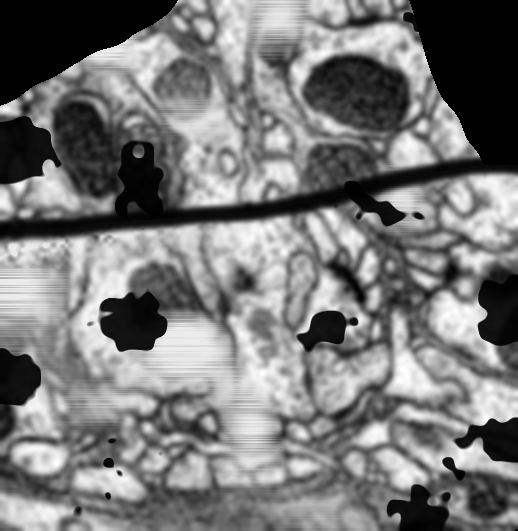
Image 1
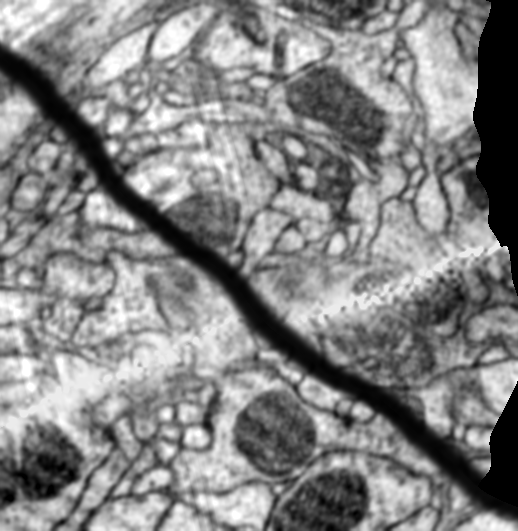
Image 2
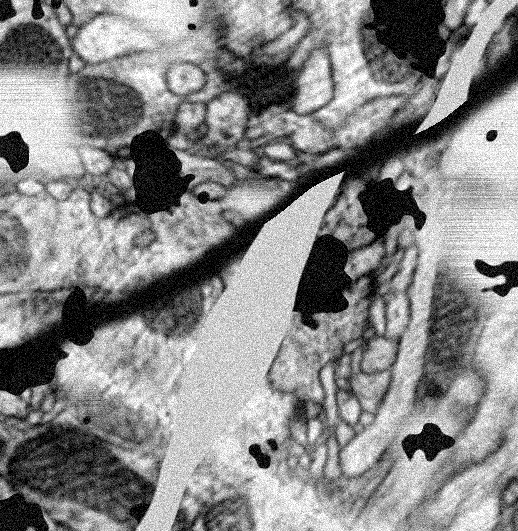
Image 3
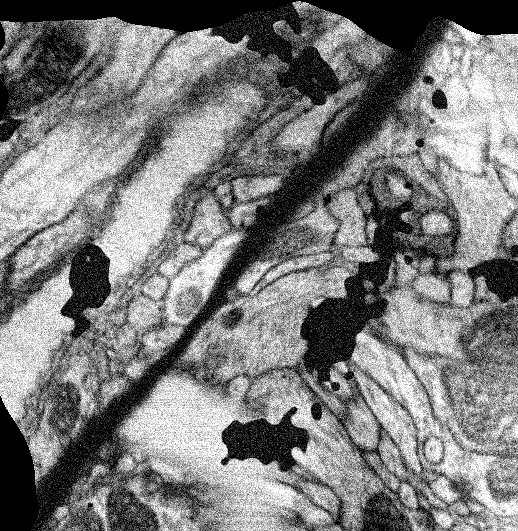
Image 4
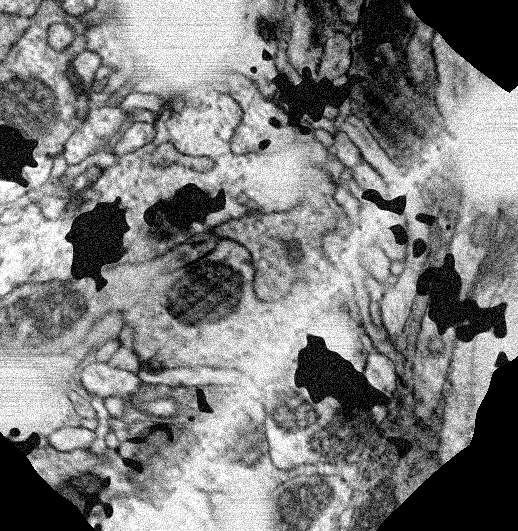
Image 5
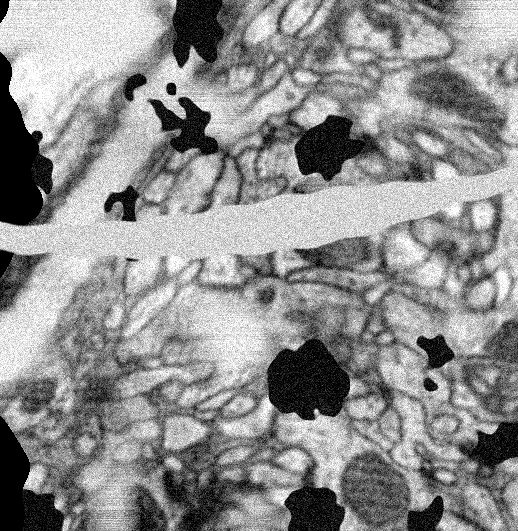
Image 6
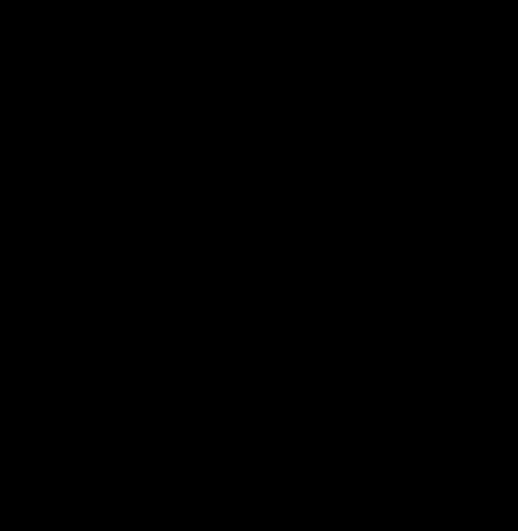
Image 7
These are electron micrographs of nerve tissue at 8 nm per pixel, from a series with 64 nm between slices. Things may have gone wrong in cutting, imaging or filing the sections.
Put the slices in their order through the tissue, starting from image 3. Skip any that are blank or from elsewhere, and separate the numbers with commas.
3, 5, 1, 2, 6, 4

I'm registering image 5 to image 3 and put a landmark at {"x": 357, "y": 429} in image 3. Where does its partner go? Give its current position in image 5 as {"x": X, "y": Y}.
{"x": 387, "y": 280}

